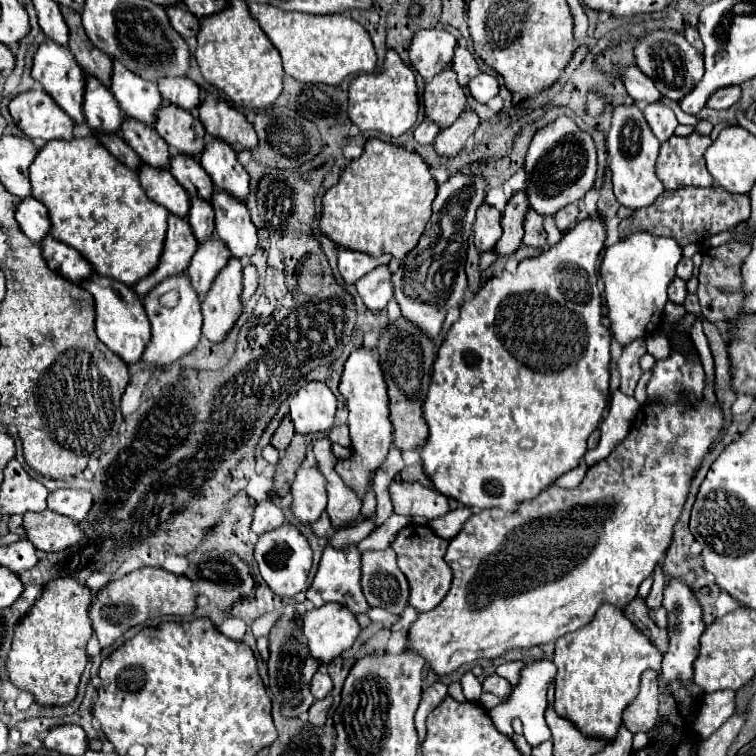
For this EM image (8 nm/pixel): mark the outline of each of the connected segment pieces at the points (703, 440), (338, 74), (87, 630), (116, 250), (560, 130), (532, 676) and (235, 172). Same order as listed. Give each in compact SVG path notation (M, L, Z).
M682 398L678 402L666 402L666 400L646 402L638 410L628 436L604 460L600 460L598 464L588 468L582 484L576 490L550 486L538 498L524 502L516 512L504 512L504 510L498 510L498 508L490 508L490 510L482 510L482 512L470 516L466 520L466 524L462 526L462 530L450 540L446 556L444 556L444 560L448 562L448 566L454 572L452 588L446 594L446 598L434 610L418 614L416 622L408 630L408 644L406 644L404 650L422 656L426 660L426 664L432 668L434 674L446 676L446 674L452 674L454 670L458 670L460 666L464 666L468 662L474 662L474 660L480 660L480 658L494 660L494 658L504 656L508 650L532 648L532 646L540 646L540 644L558 640L564 634L574 632L574 630L586 626L594 618L598 606L604 604L604 602L608 602L608 604L612 604L616 608L624 608L626 604L630 604L636 598L638 586L642 584L642 580L652 576L658 560L664 558L664 554L666 554L666 550L668 550L668 546L672 542L674 524L678 522L678 518L682 514L682 508L684 508L684 502L688 498L690 484L692 484L692 480L694 480L702 460L706 458L712 442L718 438L722 428L724 428L724 412L722 412L722 406L720 406L718 400L714 404L710 404L706 398L702 398L702 400L698 400L698 398L696 400Z
M250 4L250 12L260 22L266 36L282 56L284 72L300 82L340 84L350 74L372 72L376 68L376 52L370 34L352 20L350 14L300 14L284 12L270 4Z
M58 578L46 584L40 600L16 624L14 642L6 660L10 682L34 694L42 706L66 706L78 694L80 676L88 662L86 642L92 636L88 608L92 592L74 578Z
M94 136L52 140L30 164L32 196L48 208L50 234L76 248L102 276L136 286L154 272L166 238L168 210L150 200L136 172L108 154Z
M562 116L550 126L536 132L528 150L528 160L524 162L524 170L530 208L534 208L542 216L554 216L560 208L582 200L584 194L592 188L596 178L594 142L570 118Z
M538 660L538 662L530 662L522 668L522 674L520 674L520 684L512 690L512 696L510 700L506 700L504 704L496 706L490 710L490 718L494 722L494 726L506 734L506 736L512 736L512 718L520 718L522 724L524 724L524 738L528 740L530 746L538 746L546 740L552 738L550 734L550 728L544 720L544 710L548 706L548 700L546 700L546 692L548 692L548 684L550 680L554 680L556 676L556 668L554 668L554 662L552 660Z
M208 136L206 148L202 150L202 156L200 156L200 164L204 166L204 170L210 174L210 178L218 188L230 192L242 202L246 200L250 192L248 188L250 176L244 170L244 166L238 162L236 152L230 144L226 144L220 138Z

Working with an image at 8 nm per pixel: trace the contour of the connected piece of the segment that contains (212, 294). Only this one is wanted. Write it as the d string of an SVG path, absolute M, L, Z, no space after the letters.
M230 258L226 268L218 272L212 282L212 288L206 292L202 300L202 334L212 342L224 340L228 330L238 320L242 306L240 306L240 292L242 292L242 264L238 258Z

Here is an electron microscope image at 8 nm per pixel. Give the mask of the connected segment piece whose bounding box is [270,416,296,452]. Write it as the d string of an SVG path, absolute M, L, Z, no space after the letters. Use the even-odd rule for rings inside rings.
M284 416L282 418L282 422L280 422L280 426L278 426L278 430L274 432L274 436L272 436L272 446L276 448L276 450L280 450L280 452L284 452L286 448L288 448L288 444L290 444L290 440L294 438L294 424L292 424L292 420L290 420L290 416Z

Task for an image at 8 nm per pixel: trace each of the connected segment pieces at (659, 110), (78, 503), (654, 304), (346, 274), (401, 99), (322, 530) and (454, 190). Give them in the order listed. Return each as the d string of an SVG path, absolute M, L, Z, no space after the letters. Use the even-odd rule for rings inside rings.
M660 102L648 104L644 108L644 118L660 142L666 142L674 134L674 128L678 126L674 112L666 104L660 104Z
M64 488L48 494L48 508L70 516L74 522L82 522L86 514L90 512L94 500L88 490L76 490L76 488Z
M636 232L614 246L606 248L600 266L600 276L604 280L604 300L608 308L610 332L620 346L634 342L636 338L650 336L658 330L662 322L662 308L668 302L666 288L676 276L676 264L682 258L682 248L670 238L650 236L646 232Z
M342 248L338 254L338 272L346 284L354 284L356 280L360 280L368 272L372 272L378 264L384 264L388 260L390 260L388 256L372 258L372 256L366 256L362 252L350 252L350 250Z
M388 50L380 72L356 76L350 82L348 116L360 130L378 130L388 136L400 136L410 130L418 114L416 80L410 66L406 66L394 50Z
M326 512L320 516L318 522L312 524L312 532L314 532L318 538L328 536L328 532L330 532L330 520L328 520L328 514L326 514Z
M458 172L444 186L438 188L434 200L434 214L428 222L428 230L422 234L422 240L416 244L414 252L400 262L396 274L392 274L394 298L400 304L402 316L418 324L428 336L436 338L446 312L452 306L460 306L464 300L466 288L466 248L468 236L472 230L474 214L484 202L484 178L474 174Z

